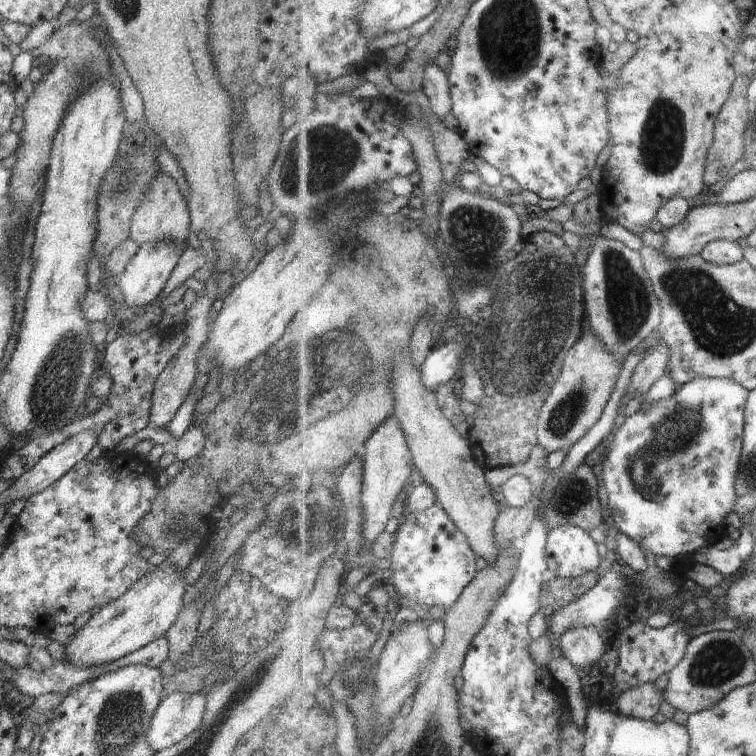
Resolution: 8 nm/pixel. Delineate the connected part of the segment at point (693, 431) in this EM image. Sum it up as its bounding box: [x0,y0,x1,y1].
[603,377,751,558]

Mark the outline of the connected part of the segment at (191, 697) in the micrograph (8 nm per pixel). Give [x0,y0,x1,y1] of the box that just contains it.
[147,693,205,753]

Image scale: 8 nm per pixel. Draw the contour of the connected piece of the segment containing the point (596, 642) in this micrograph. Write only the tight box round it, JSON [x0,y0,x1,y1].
[559,626,606,668]

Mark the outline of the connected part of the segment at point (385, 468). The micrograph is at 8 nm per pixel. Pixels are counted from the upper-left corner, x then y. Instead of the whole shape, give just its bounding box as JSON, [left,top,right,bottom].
[363,419,415,550]

